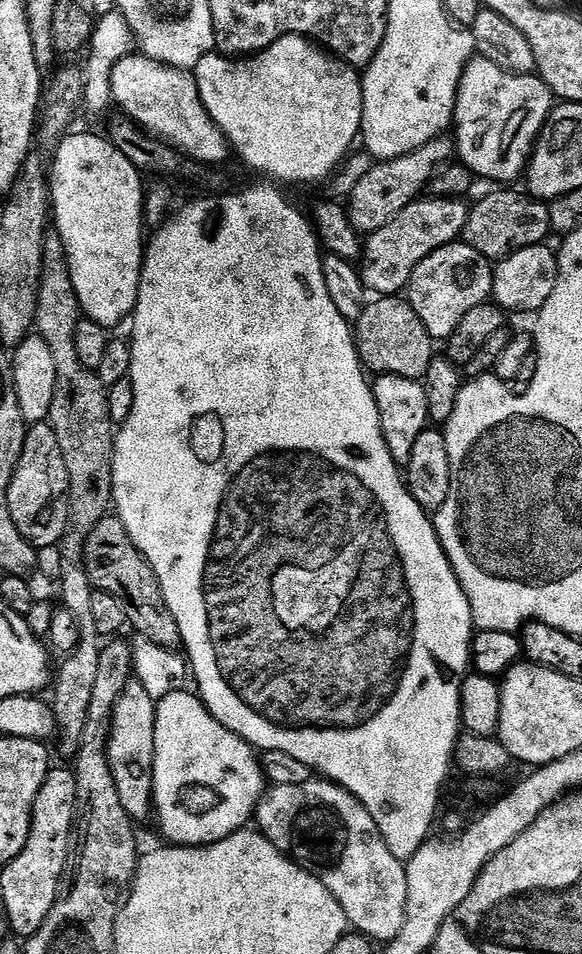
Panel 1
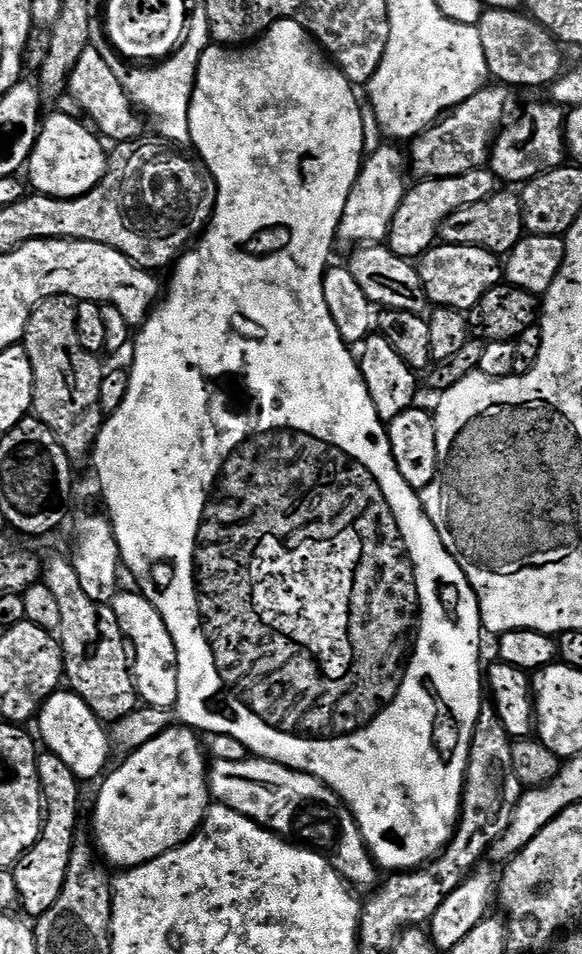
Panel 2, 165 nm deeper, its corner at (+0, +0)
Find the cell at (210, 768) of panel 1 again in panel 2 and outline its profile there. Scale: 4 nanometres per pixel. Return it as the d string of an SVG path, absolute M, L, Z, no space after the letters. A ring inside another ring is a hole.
M171 726L141 748L129 751L127 755L128 760L122 761L116 769L112 768L103 777L104 785L96 796L96 813L92 816L92 824L96 827L95 847L99 855L109 865L112 863L116 870L137 868L186 843L199 832L200 824L210 807L210 764L201 737L193 729Z

